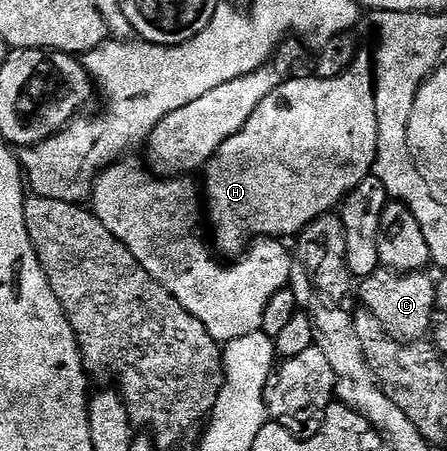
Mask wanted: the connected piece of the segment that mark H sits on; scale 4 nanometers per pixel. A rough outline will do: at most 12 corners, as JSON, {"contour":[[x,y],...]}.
{"contour":[[369,55],[256,106],[205,165],[213,247],[297,237],[371,175]]}

